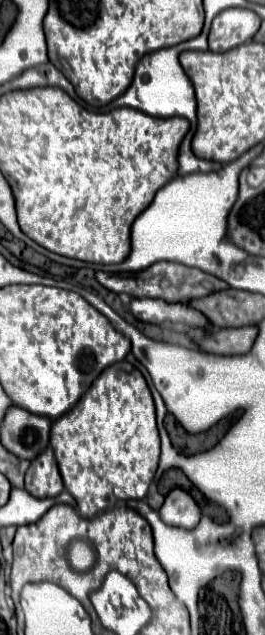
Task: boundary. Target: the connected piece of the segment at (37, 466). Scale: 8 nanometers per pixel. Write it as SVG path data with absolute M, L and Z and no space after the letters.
M47 447L39 457L31 461L25 473L25 489L33 497L55 497L63 491L63 481L51 447Z

